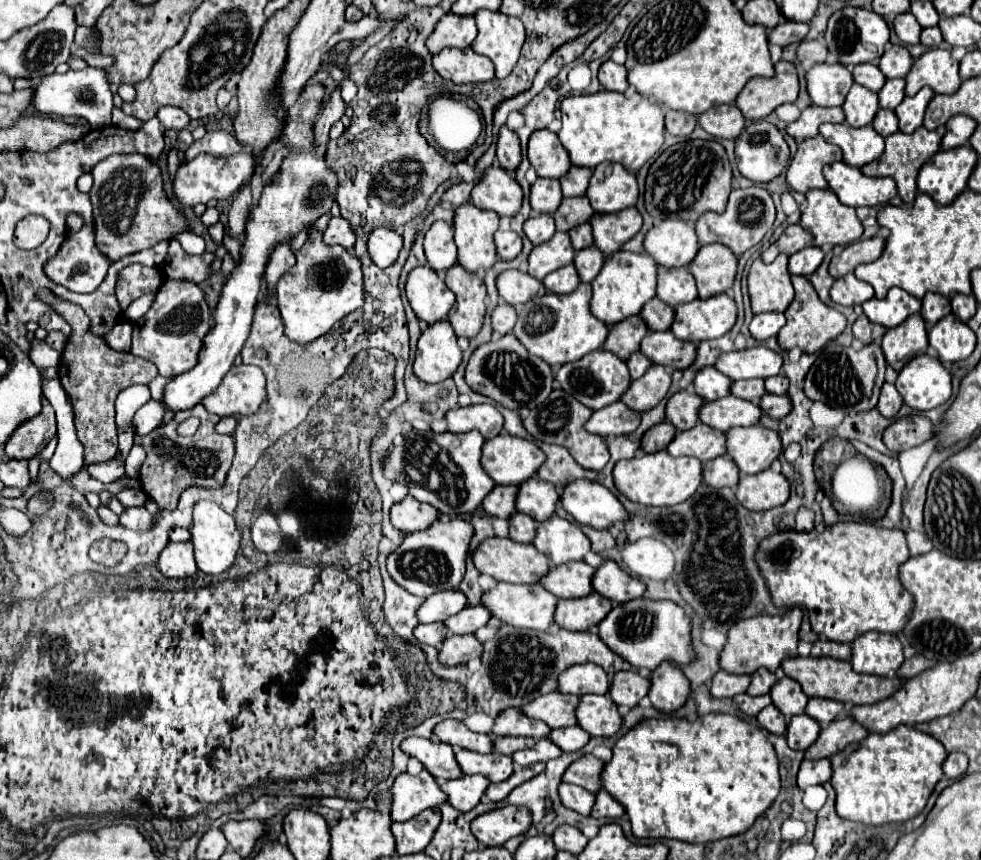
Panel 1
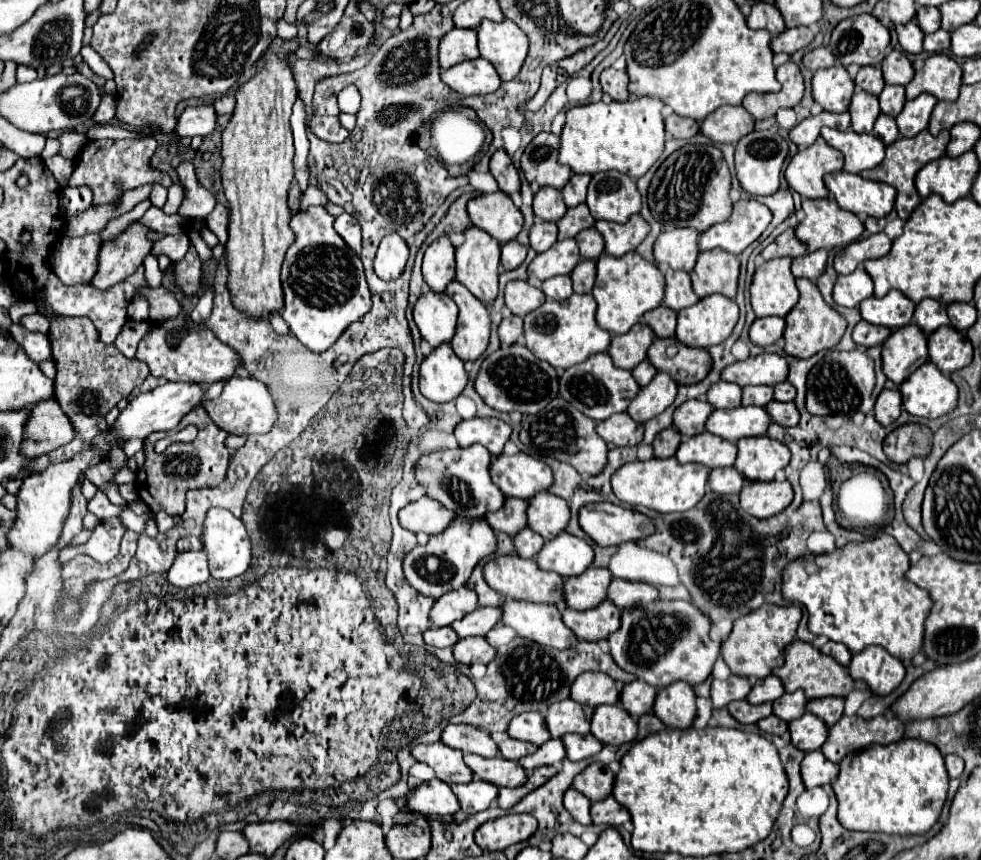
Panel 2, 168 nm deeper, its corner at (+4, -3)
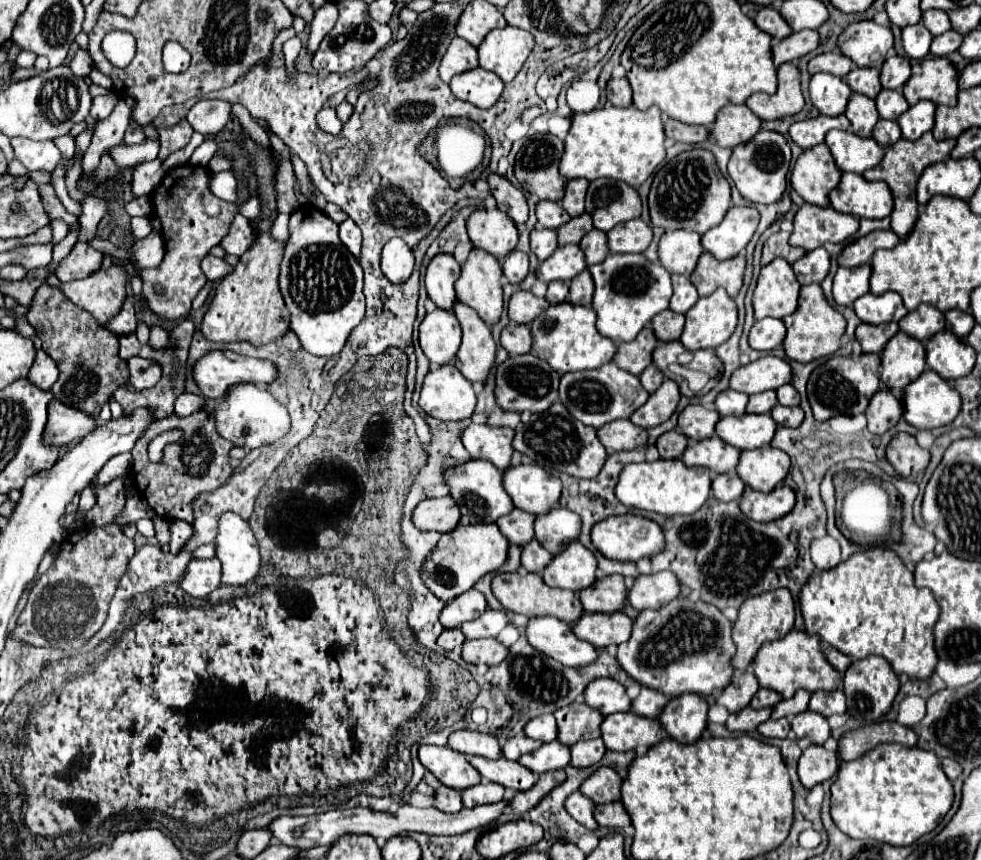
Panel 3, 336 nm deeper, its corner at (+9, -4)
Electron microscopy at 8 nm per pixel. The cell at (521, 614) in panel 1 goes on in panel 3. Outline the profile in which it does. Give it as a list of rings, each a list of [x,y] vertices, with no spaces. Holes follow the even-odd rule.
[[[553,616],[531,618],[527,624],[527,638],[537,650],[569,668],[583,668],[597,660],[595,646],[579,640],[569,624]]]

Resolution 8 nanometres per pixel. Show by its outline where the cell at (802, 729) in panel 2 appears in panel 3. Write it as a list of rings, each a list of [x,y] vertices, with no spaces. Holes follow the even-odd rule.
[[[811,710],[795,716],[791,726],[793,726],[793,732],[797,734],[797,738],[809,738],[811,744],[825,744],[825,740],[831,736],[827,718],[815,714]]]

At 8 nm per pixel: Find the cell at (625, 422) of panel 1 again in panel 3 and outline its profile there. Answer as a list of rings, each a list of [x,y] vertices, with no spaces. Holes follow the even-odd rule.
[[[615,420],[615,424],[605,424],[599,432],[599,440],[607,450],[635,450],[647,444],[647,430],[635,426],[631,420]]]

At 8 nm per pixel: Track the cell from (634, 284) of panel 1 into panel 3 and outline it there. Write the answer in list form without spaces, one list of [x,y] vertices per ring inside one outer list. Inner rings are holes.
[[[609,254],[603,264],[589,266],[589,272],[595,282],[595,296],[593,296],[593,310],[597,312],[597,330],[601,336],[611,338],[613,342],[631,342],[637,334],[645,328],[645,324],[659,312],[669,308],[669,298],[673,294],[671,288],[671,274],[659,264],[649,262],[643,254]]]

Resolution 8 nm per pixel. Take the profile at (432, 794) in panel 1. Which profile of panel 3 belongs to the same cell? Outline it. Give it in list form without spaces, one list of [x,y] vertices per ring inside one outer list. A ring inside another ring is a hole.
[[[439,788],[435,794],[435,808],[439,808],[441,812],[459,812],[463,808],[463,800],[461,800],[461,792],[453,790],[453,788]]]

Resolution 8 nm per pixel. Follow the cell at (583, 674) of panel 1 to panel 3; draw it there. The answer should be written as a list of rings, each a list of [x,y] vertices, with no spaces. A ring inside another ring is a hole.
[[[595,680],[587,686],[585,702],[591,708],[597,708],[605,716],[615,712],[627,712],[631,708],[631,698],[627,696],[625,688],[617,680]]]

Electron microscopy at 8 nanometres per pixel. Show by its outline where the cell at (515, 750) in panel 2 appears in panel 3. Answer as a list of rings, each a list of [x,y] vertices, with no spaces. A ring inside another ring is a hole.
[[[513,736],[503,744],[503,756],[507,760],[519,760],[519,756],[533,752],[541,746],[541,740],[533,740],[527,736]]]

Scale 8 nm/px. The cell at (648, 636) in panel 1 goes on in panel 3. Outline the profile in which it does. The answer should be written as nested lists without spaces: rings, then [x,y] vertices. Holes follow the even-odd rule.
[[[679,596],[661,610],[643,610],[633,624],[631,640],[619,646],[619,666],[647,688],[659,690],[669,698],[685,692],[709,696],[731,684],[735,644],[731,640],[733,622],[713,604],[691,602]]]

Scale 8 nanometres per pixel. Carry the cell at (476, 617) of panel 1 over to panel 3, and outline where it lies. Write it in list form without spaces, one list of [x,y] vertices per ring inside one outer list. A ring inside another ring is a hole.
[[[487,608],[487,612],[483,612],[483,616],[463,624],[461,630],[467,638],[495,638],[507,626],[507,622],[509,622],[509,618],[507,618],[505,610]]]

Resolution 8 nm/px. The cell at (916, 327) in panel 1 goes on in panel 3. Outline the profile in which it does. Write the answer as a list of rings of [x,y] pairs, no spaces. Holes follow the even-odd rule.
[[[897,332],[881,352],[881,382],[891,390],[903,390],[925,370],[925,348],[919,340]]]

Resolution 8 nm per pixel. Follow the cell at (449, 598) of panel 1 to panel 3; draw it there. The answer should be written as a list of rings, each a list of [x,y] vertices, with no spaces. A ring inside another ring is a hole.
[[[471,588],[463,592],[461,596],[457,596],[455,600],[447,602],[439,618],[445,628],[459,628],[463,622],[479,618],[485,610],[487,610],[485,596],[479,590]]]

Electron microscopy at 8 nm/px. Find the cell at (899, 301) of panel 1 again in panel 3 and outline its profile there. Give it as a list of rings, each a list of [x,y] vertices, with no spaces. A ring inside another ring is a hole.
[[[867,292],[865,296],[855,300],[853,308],[855,308],[855,314],[865,324],[899,322],[907,314],[907,308],[903,306],[903,300],[897,292],[887,292],[887,294],[881,294],[881,296]]]

